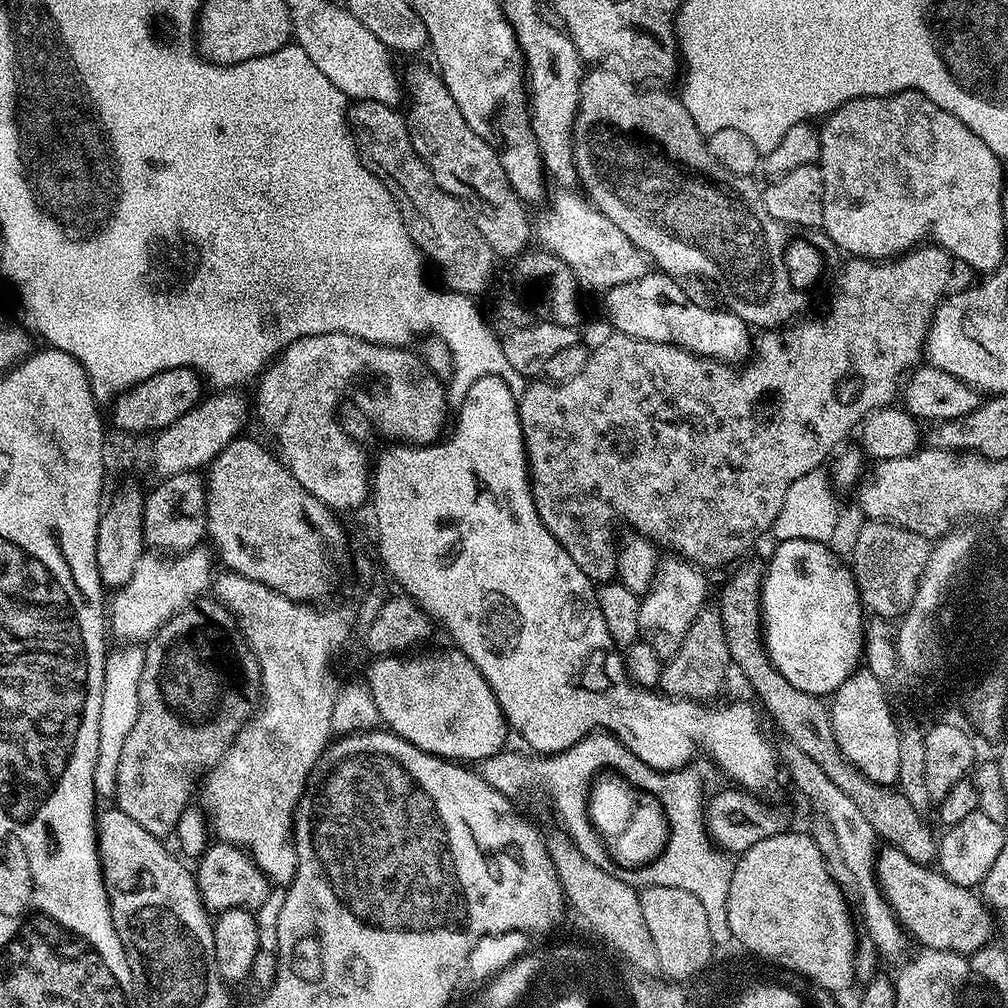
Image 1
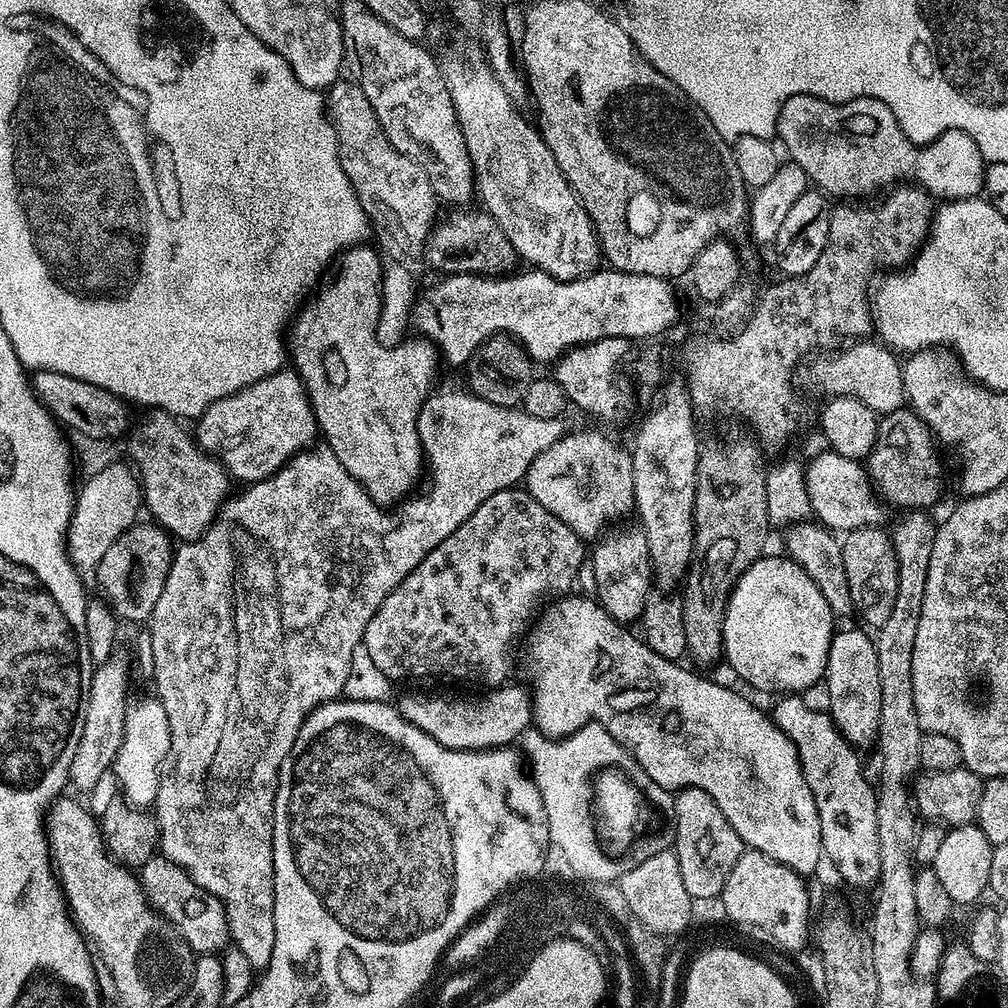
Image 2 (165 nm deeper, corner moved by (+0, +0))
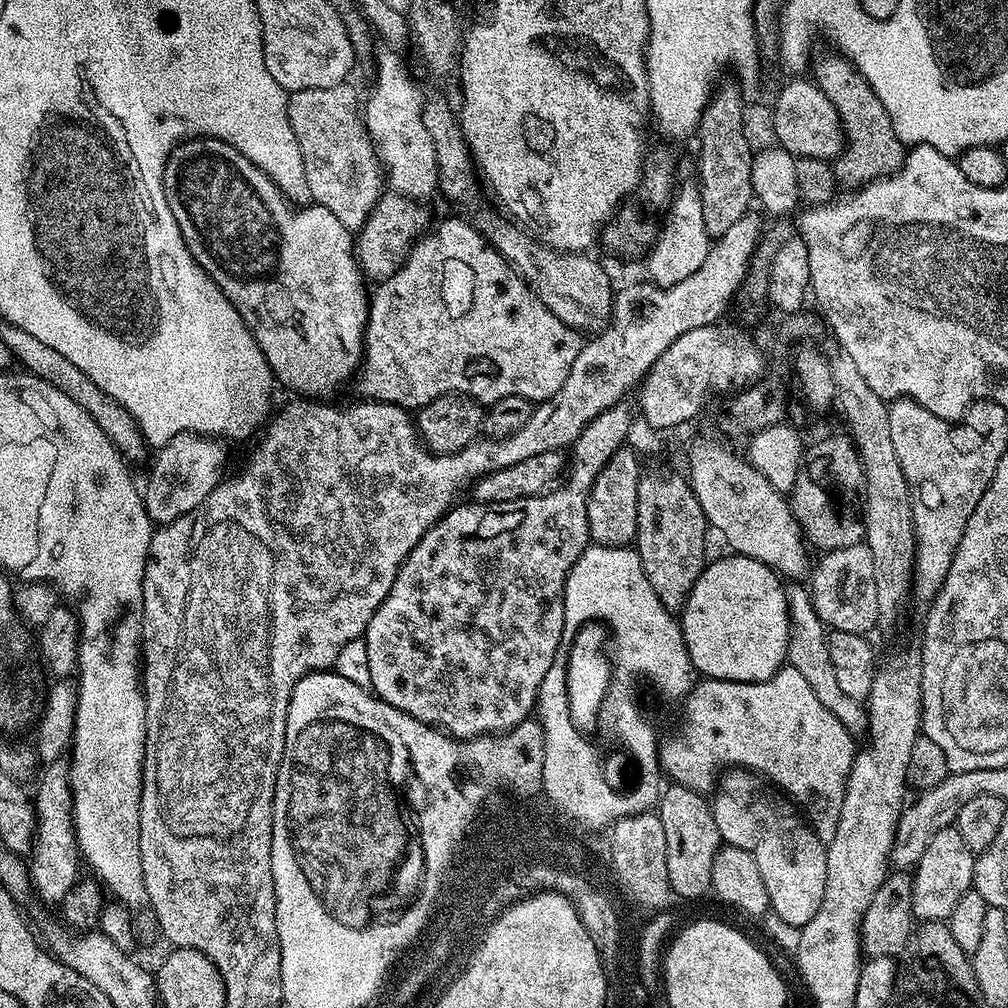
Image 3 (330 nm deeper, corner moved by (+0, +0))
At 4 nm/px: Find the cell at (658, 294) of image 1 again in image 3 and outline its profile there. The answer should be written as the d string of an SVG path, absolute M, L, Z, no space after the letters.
M464 218L458 219L462 220L444 220L436 229L433 227L427 234L421 236L412 245L410 254L404 259L404 264L400 269L390 278L375 285L376 293L374 291L371 293L368 306L368 325L364 327L364 358L358 368L360 392L364 395L361 397L365 401L396 404L400 408L409 410L419 410L430 402L434 402L434 398L453 394L470 396L484 406L493 404L498 398L510 398L511 396L539 402L549 400L551 396L558 394L562 382L566 382L566 374L570 374L570 366L580 353L581 333L571 328L566 322L560 321L539 300L531 284L528 284L504 259L502 253L496 251L488 243L487 237L476 228L475 224Z

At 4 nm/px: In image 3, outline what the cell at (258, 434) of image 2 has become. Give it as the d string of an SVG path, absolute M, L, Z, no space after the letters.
M183 432L182 434L178 434L174 438L170 440L170 442L166 442L163 446L158 449L155 453L156 461L152 464L152 469L148 472L148 481L145 484L142 484L142 499L144 502L144 509L146 510L146 514L152 519L153 525L163 526L165 524L169 524L170 522L174 522L178 518L182 518L187 514L187 512L193 512L199 504L206 499L206 497L221 484L221 482L225 479L226 473L224 473L224 463L228 460L228 452L223 448L221 441L219 439L213 438L211 436L201 436L195 432Z

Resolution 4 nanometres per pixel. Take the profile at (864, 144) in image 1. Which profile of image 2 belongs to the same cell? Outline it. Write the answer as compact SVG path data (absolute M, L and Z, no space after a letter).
M798 94L791 96L788 101L782 106L782 110L778 114L778 122L776 123L776 136L778 140L784 143L784 148L788 151L787 159L793 164L802 166L802 170L806 170L809 181L819 191L827 194L829 197L835 198L856 198L852 196L868 196L871 192L879 193L881 190L891 189L893 186L899 185L901 182L908 182L921 187L929 196L939 198L941 201L947 202L949 200L970 200L979 197L984 190L984 170L986 161L984 155L978 150L978 146L974 142L974 138L970 138L970 134L966 134L957 128L947 128L942 135L936 136L929 144L921 144L919 146L912 143L908 139L908 135L902 130L902 126L898 126L898 122L894 118L894 114L882 102L878 102L869 96L863 96L857 100L847 100L841 104L831 104L828 100L822 98L814 98L806 94Z

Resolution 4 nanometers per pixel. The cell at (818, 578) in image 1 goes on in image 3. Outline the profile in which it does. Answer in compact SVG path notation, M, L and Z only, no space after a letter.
M737 554L728 556L705 567L679 613L686 650L701 677L747 684L769 680L788 659L790 622L785 585L762 562Z

